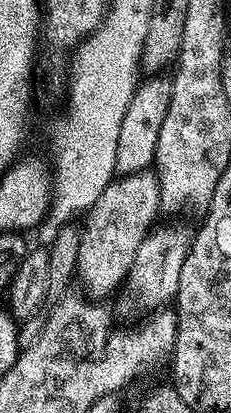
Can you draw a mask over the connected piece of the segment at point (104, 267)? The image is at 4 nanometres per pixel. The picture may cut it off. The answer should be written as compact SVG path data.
M152 171L111 180L106 191L98 195L80 227L76 277L88 294L104 297L124 283L138 247L155 224L159 211L160 188Z

